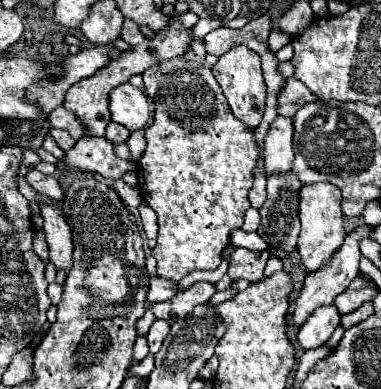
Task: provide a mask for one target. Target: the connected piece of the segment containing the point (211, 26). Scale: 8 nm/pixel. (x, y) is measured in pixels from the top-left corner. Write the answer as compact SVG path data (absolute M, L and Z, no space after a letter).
M204 18L204 20L200 20L192 30L192 34L194 36L200 36L200 40L208 34L208 32L212 32L212 30L216 30L216 28L220 28L222 26L222 22L220 20L214 20L214 18Z

